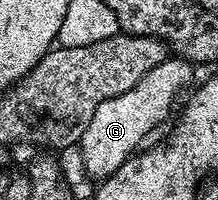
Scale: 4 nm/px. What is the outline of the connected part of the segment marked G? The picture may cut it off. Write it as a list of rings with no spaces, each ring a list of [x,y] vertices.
[[[176,56],[159,63],[131,91],[123,91],[123,95],[115,95],[115,99],[107,99],[107,103],[99,103],[95,115],[91,115],[91,123],[87,123],[87,131],[83,131],[79,142],[83,155],[83,167],[87,167],[87,175],[94,179],[111,176],[128,157],[134,156],[142,148],[141,140],[156,125],[161,125],[169,117],[177,96],[190,88],[189,80],[193,77],[194,66],[190,62]]]

